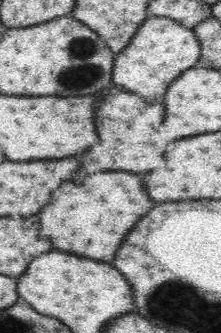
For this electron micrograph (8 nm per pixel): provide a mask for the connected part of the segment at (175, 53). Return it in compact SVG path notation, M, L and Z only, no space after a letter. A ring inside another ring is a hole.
M149 16L137 27L130 43L115 54L112 86L128 89L128 92L140 95L146 101L150 99L163 104L166 89L184 71L196 66L200 54L200 40L193 29L170 18Z

